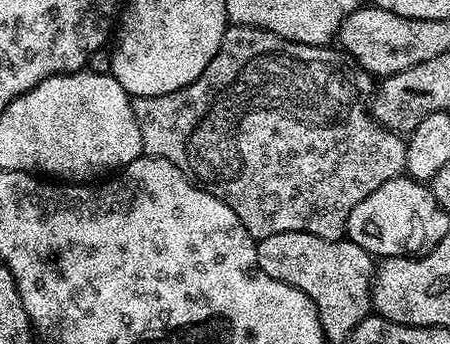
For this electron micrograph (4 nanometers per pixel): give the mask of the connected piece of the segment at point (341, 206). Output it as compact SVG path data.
M236 25L226 26L223 33L223 41L219 45L219 53L215 53L215 57L211 57L211 65L207 65L207 69L203 69L203 73L195 81L191 81L191 85L187 85L183 89L179 89L175 93L167 93L159 97L136 97L133 99L133 115L137 118L139 125L139 133L141 134L141 145L146 156L154 159L166 159L171 161L171 165L178 167L187 178L192 179L197 186L201 187L207 193L211 193L215 197L219 197L219 201L223 201L223 205L227 205L235 213L235 217L239 217L239 221L243 221L243 229L247 229L247 233L256 241L263 237L271 237L271 233L291 233L292 231L306 231L307 233L315 233L315 237L323 237L324 239L339 239L346 234L345 226L351 217L351 209L355 209L355 205L359 205L359 201L363 201L363 197L367 197L371 193L375 193L375 189L379 189L379 185L383 185L387 181L398 178L405 171L405 145L406 140L402 138L396 131L388 131L382 127L376 119L373 118L370 107L373 92L375 90L374 76L367 74L361 66L358 65L351 56L345 54L344 51L333 45L324 47L316 47L315 45L303 45L295 41L287 41L283 37L279 37L270 31L264 31L261 27L238 27Z

